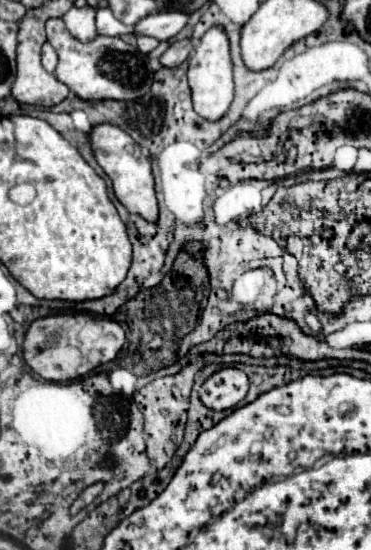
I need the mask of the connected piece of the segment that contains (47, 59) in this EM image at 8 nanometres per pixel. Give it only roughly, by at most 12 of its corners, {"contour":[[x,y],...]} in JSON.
{"contour":[[46,42],[44,44],[44,68],[54,72],[58,54]]}

